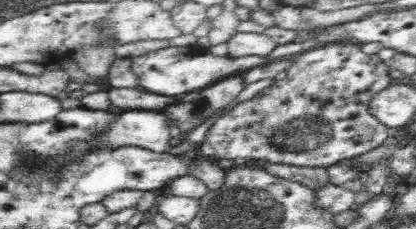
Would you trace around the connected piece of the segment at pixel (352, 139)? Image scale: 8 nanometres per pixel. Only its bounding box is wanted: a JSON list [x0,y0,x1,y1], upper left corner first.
[205,42,392,168]

